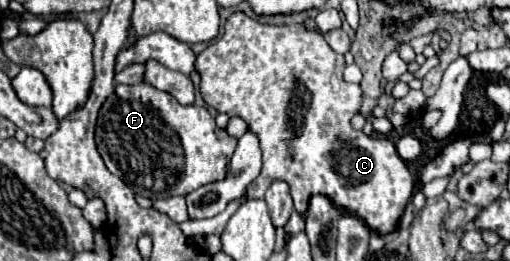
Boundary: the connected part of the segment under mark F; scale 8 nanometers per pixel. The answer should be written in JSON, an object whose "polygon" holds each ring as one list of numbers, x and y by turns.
{"polygon":[[139,82,135,86,115,86,115,92,103,102,99,110,95,142,109,172,119,176,135,194,151,200,187,196,199,186,223,180,229,172,229,160,237,146,237,140,215,124,207,108,201,108,197,104,181,106,171,94,161,92,145,82]]}

